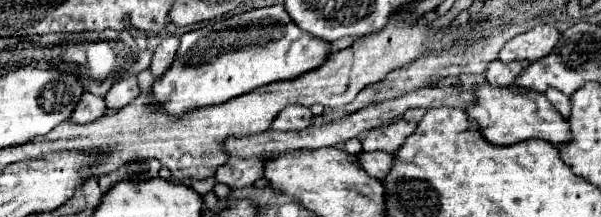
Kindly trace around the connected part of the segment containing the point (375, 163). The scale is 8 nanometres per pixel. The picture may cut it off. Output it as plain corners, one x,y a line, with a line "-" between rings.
358,152
356,154
360,166
366,170
368,176
382,180
382,176
386,176
386,172
390,172
390,164
392,164
392,154
386,152

